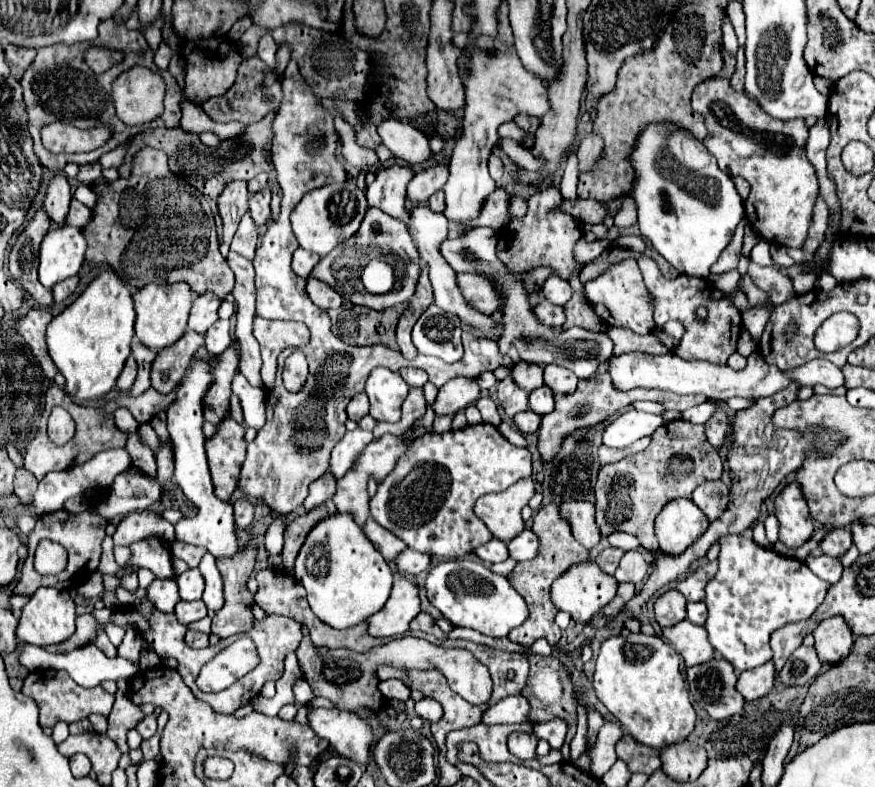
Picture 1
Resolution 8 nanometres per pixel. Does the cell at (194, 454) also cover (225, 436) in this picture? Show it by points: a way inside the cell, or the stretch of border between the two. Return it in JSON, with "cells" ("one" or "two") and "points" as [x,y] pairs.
{"cells":"two","points":[[207,439],[205,448],[210,475],[214,484],[214,493],[218,499],[229,502]]}

